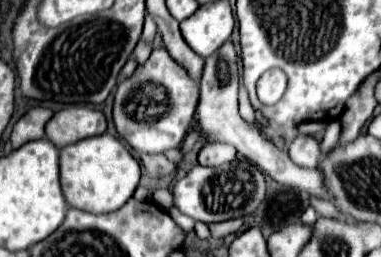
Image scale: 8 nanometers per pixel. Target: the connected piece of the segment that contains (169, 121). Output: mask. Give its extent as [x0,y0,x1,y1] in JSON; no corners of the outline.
[113,49,197,155]

